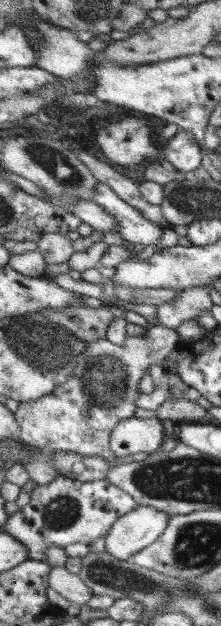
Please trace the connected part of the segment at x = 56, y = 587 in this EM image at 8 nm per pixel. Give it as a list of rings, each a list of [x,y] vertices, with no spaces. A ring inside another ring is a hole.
[[[52,567],[50,575],[48,575],[48,587],[54,592],[58,592],[60,596],[70,600],[71,604],[86,605],[93,592],[82,582],[81,578],[74,574],[66,567]]]

